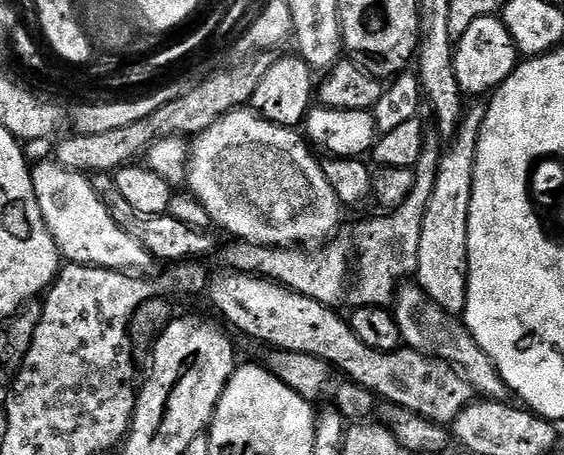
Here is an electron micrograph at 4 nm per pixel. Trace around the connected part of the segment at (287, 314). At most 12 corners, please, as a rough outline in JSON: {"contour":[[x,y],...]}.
{"contour":[[222,271],[210,301],[271,350],[327,361],[443,427],[475,400],[451,365],[372,351],[338,311]]}

